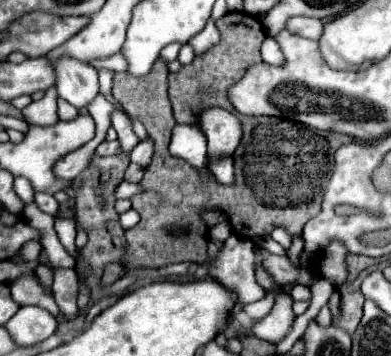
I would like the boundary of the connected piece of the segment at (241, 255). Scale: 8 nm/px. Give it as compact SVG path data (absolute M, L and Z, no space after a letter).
M231 234L225 240L225 246L219 252L217 260L211 264L209 276L225 284L229 290L235 290L239 302L243 304L257 302L265 296L265 292L255 284L257 280L253 278L253 264L255 264L253 242Z

